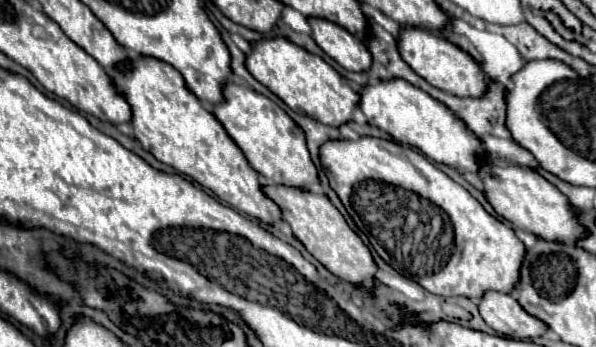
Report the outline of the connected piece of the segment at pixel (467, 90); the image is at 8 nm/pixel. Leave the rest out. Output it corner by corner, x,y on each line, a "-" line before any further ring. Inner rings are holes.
402,27
396,41
398,41
400,57
408,63
408,67
414,73
418,73
430,85
458,97
480,97
484,93
486,75
482,75
474,59
466,51
458,49
454,43
440,37
438,33
434,35
432,31
418,29
418,27

